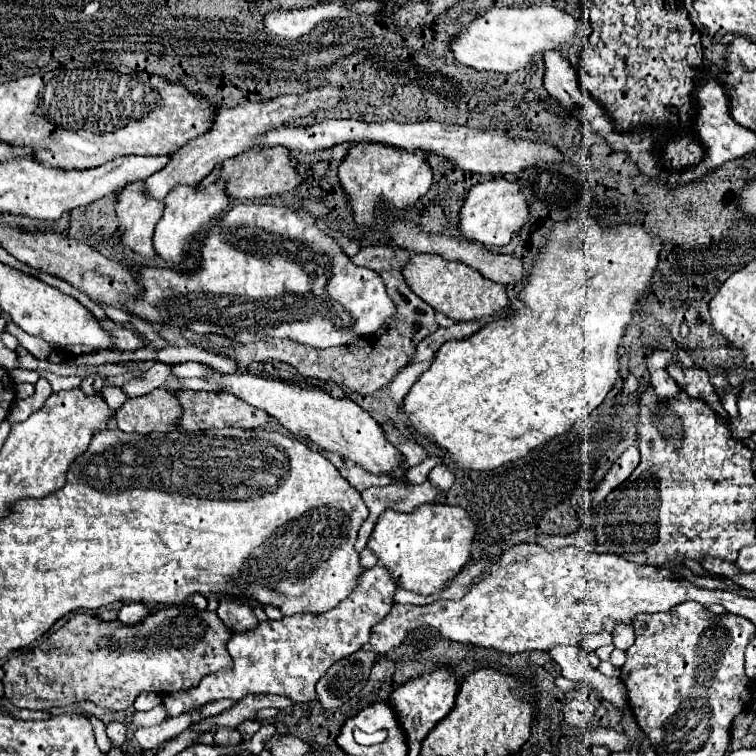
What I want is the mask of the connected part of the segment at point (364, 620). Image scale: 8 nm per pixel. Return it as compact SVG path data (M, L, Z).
M376 565L368 569L366 579L334 609L322 615L296 615L282 617L280 621L260 621L256 629L244 633L232 633L226 643L232 657L232 669L206 675L198 687L188 691L174 691L162 699L168 717L186 713L192 707L200 707L218 699L240 701L246 695L276 693L286 695L294 703L306 703L316 699L316 683L338 659L356 653L368 639L370 629L388 615L394 605L396 579L384 567Z

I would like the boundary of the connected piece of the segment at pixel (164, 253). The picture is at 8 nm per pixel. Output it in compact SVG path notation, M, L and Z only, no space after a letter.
M216 181L204 189L198 189L198 185L194 187L174 187L170 191L170 195L164 199L166 203L166 209L164 209L164 215L162 219L158 221L156 225L156 231L154 231L154 247L156 247L156 253L178 265L184 261L186 257L186 251L188 251L188 245L192 241L192 237L206 229L208 223L212 223L220 213L224 213L230 205L230 197L226 193L226 183L224 181Z

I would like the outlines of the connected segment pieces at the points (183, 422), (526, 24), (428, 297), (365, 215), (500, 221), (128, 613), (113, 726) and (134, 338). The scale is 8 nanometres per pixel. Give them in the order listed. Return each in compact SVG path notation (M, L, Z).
M178 391L176 397L184 407L184 417L180 419L180 429L196 431L196 429L222 429L222 427L238 427L238 429L258 429L270 421L266 411L258 411L236 395L228 393L208 393L208 391Z
M492 7L488 9L484 15L478 15L466 31L458 33L452 41L450 41L450 51L456 57L458 63L472 67L476 71L496 71L496 73L514 73L518 69L524 69L530 61L534 53L542 53L548 49L564 49L570 47L574 43L576 37L576 29L578 29L578 21L568 15L566 11L560 11L556 7Z
M414 255L402 269L408 287L432 309L444 313L454 321L474 321L480 317L490 317L494 313L510 309L506 287L482 277L476 269L466 267L460 261L446 261L440 255Z
M360 143L348 151L346 159L338 169L340 183L350 199L354 221L362 227L370 227L374 221L374 213L378 209L378 201L390 203L398 209L410 207L420 199L432 185L432 171L426 155L408 155L408 151L396 151L396 147L380 147L380 143Z
M488 179L476 183L460 209L460 231L466 239L482 243L484 247L508 245L512 235L528 221L528 201L520 193L520 185L506 179Z
M144 603L122 605L118 611L118 621L122 621L124 625L134 625L134 623L140 623L140 619L144 619L148 613L150 609Z
M116 721L108 723L106 733L112 739L112 745L116 745L116 747L120 747L126 741L126 727L122 723L116 723Z
M104 319L104 321L100 321L100 327L106 329L108 335L112 335L112 349L118 349L118 351L136 351L136 349L144 347L142 339L134 331L126 329L120 323Z

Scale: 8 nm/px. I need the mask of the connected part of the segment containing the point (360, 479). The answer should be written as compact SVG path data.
M344 459L344 461L346 461L346 469L348 469L346 479L356 491L364 491L372 485L384 487L384 485L392 483L392 479L388 479L388 475L368 475L368 471L364 471L362 467L356 467L356 463L352 463L350 459Z

